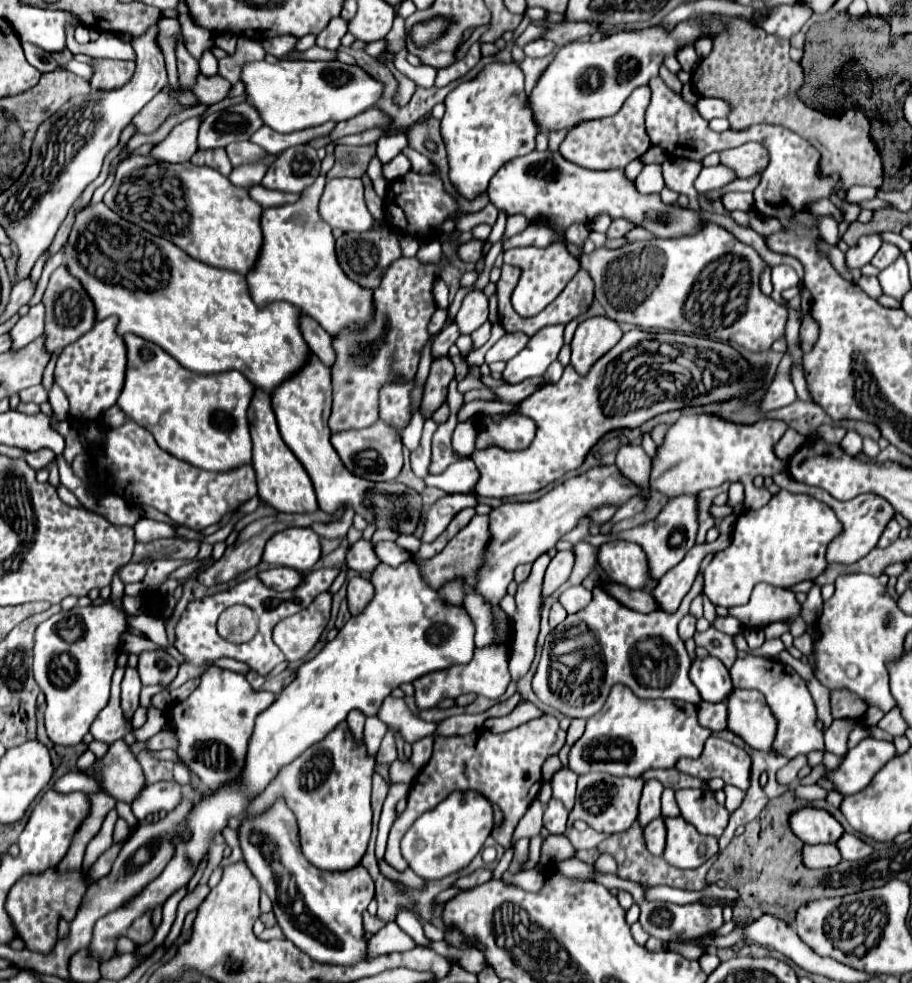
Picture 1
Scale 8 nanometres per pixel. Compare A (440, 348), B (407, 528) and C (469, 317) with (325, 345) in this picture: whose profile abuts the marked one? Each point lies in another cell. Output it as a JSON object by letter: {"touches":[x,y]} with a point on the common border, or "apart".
{"A":"apart","B":{"touches":[320,361]},"C":"apart"}

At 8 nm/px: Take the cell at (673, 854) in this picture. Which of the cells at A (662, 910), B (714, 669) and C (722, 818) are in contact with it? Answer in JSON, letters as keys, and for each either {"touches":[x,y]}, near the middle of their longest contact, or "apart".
{"A":"apart","B":"apart","C":{"touches":[696,828]}}

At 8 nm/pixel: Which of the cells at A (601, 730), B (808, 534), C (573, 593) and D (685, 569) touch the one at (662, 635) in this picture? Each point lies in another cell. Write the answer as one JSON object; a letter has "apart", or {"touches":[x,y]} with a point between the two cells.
{"A":{"touches":[639,697]},"B":{"touches":[704,572]},"C":{"touches":[585,607]},"D":{"touches":[691,586]}}

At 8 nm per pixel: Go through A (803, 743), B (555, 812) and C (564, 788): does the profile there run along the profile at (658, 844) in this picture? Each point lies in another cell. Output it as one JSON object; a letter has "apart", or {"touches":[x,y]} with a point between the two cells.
{"A":"apart","B":"apart","C":"apart"}

